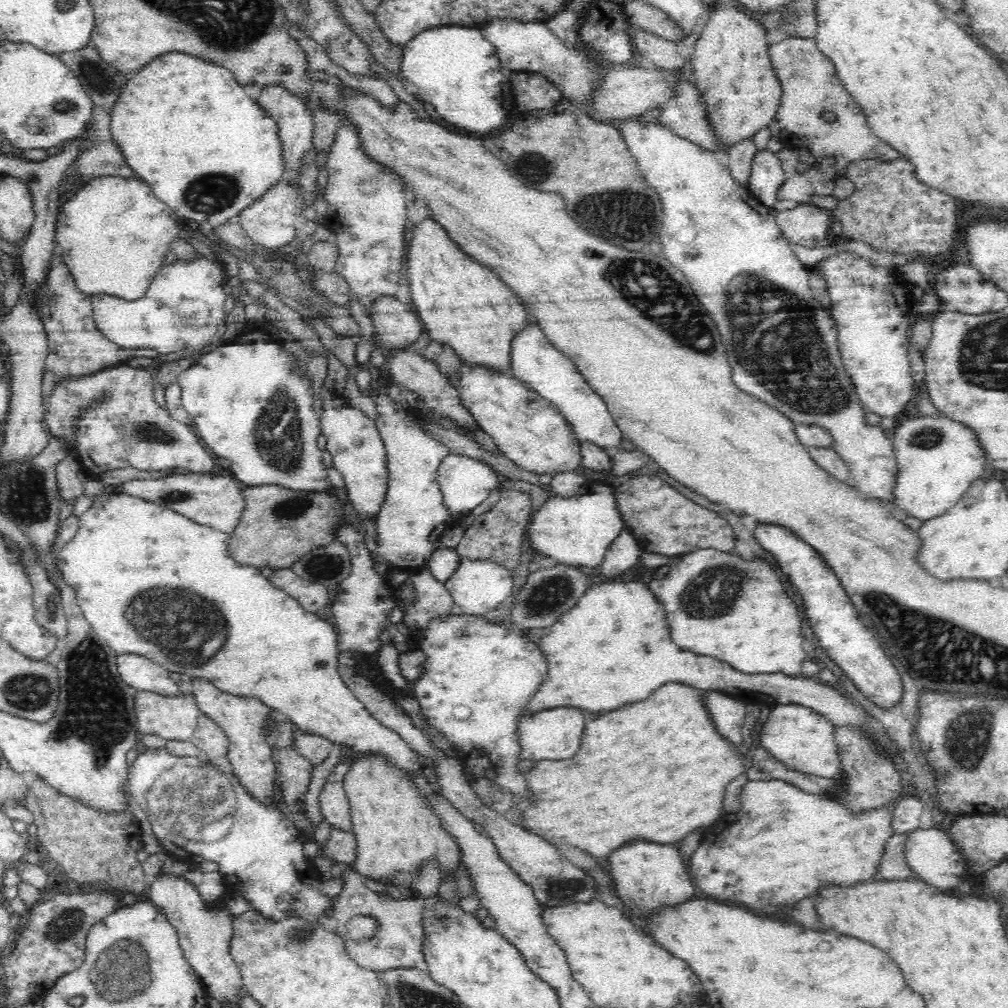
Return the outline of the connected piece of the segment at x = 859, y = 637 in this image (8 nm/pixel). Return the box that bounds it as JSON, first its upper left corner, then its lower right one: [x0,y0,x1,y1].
[753,522,904,710]

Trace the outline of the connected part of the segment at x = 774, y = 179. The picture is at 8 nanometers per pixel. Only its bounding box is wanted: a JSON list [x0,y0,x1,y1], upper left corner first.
[747,149,785,210]

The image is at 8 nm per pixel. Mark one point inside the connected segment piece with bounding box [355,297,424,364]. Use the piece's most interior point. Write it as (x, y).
(395, 328)

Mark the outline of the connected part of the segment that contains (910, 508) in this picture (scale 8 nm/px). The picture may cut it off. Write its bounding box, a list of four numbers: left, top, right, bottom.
[891,413,990,521]

